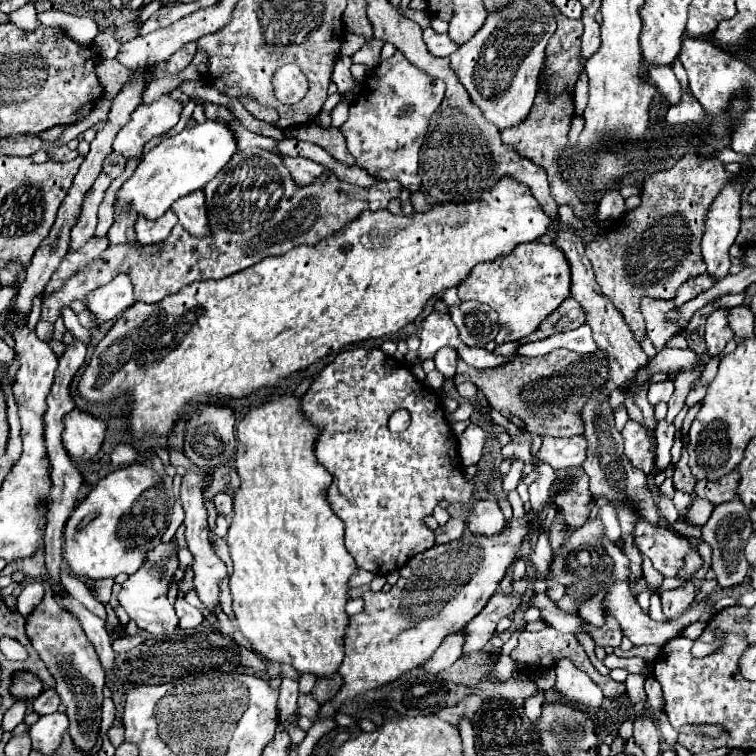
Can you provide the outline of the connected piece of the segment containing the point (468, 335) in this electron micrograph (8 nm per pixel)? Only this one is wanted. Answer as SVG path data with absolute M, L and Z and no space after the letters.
M466 301L460 307L450 307L450 317L468 347L486 347L498 335L498 313L482 303Z

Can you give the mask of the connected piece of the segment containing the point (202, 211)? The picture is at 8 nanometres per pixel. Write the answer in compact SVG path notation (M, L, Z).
M194 191L194 195L186 195L186 199L178 199L172 211L178 215L180 225L194 237L210 235L208 219L206 219L206 205L204 205L204 191Z

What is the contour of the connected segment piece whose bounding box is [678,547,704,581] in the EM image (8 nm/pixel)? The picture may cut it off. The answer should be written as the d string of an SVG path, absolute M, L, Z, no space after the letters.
M694 547L694 551L690 551L690 555L686 555L686 563L682 565L682 571L678 571L678 579L682 581L690 581L694 577L694 573L704 565L698 549Z

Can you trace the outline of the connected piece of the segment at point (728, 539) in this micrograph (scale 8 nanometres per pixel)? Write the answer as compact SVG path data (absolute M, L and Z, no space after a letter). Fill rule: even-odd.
M738 497L714 507L710 521L702 527L700 539L710 543L710 547L712 547L712 569L718 577L720 587L732 587L732 585L740 585L744 581L744 577L746 577L744 569L748 569L748 563L744 559L744 545L748 543L750 535L752 535L752 523L750 523L744 503Z

